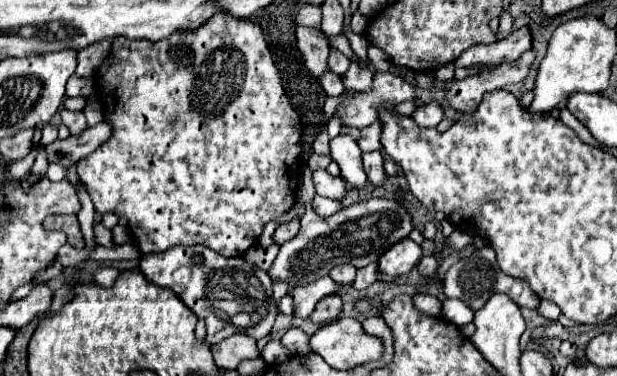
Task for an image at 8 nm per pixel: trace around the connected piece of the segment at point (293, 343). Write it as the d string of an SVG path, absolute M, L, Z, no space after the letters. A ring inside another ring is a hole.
M290 327L286 331L286 335L282 337L282 345L286 349L290 349L292 355L308 355L312 351L310 343L308 343L308 335L298 327Z

